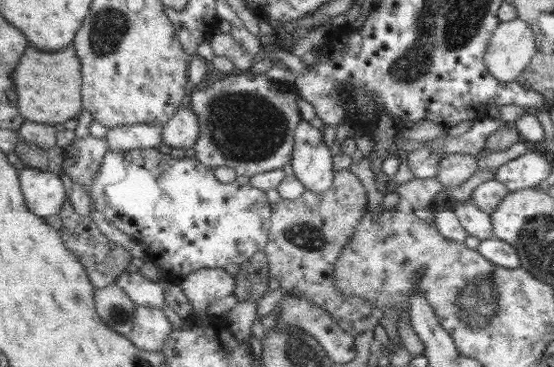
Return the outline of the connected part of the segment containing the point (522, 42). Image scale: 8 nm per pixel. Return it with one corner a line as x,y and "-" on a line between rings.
518,18
500,21
483,56
490,76
510,82
526,68
537,49
532,29

